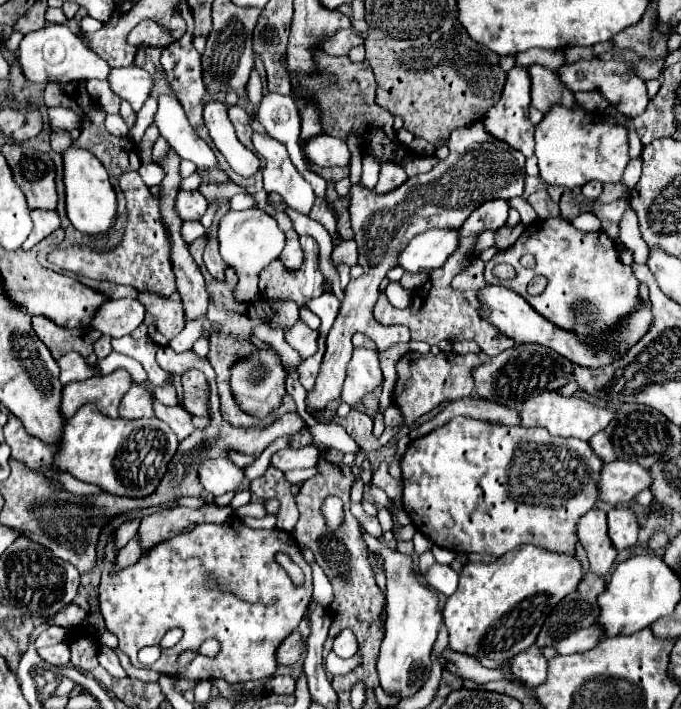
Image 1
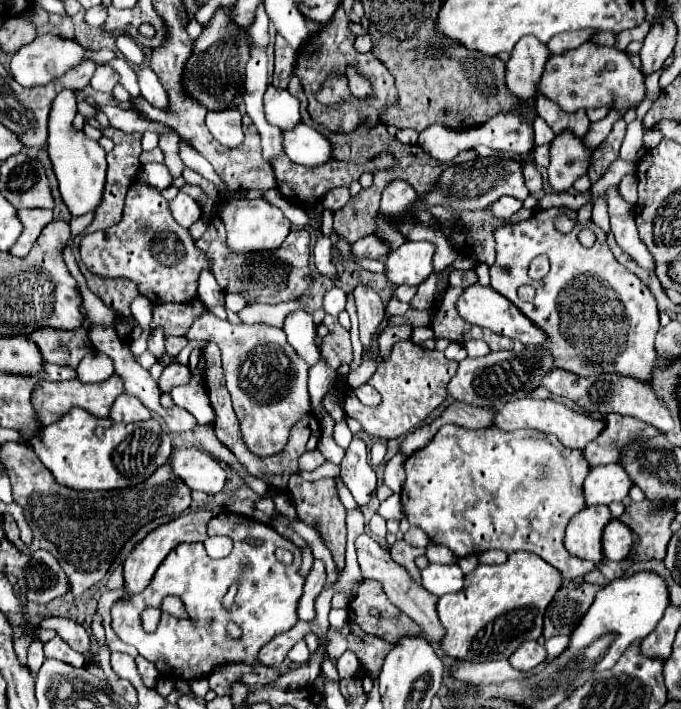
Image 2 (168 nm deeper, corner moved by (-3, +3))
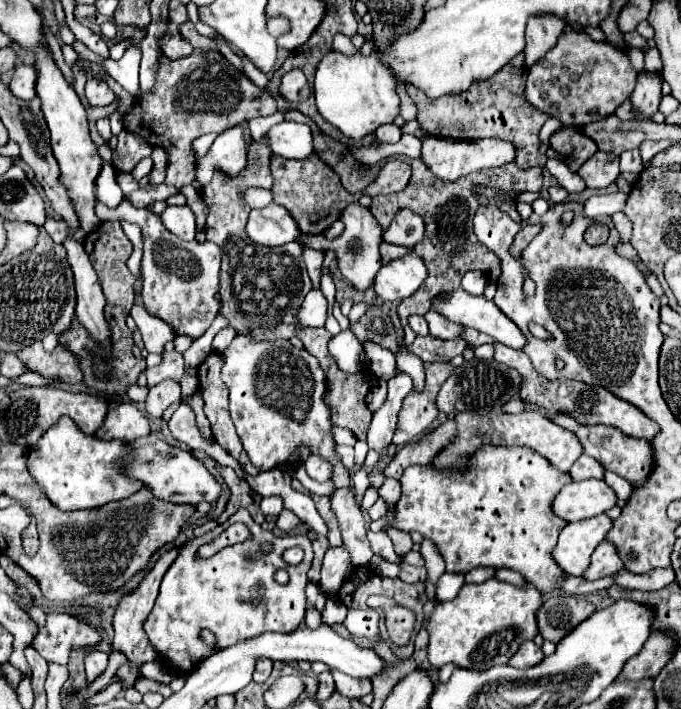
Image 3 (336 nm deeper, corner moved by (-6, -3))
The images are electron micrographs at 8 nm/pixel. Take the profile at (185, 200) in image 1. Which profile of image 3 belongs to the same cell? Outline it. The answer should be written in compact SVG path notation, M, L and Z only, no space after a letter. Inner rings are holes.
M167 206L161 214L161 222L175 236L183 240L195 240L195 216L189 206Z

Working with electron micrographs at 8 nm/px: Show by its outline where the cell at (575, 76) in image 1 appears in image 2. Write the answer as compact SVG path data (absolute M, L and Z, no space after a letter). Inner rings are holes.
M584 42L580 48L568 50L564 54L550 56L538 88L550 100L558 102L566 112L600 106L622 110L640 104L646 96L644 74L630 62L630 58L616 48L600 48L592 42Z

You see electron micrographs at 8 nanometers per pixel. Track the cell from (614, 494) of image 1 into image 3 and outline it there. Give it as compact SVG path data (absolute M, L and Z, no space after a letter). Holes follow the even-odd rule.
M603 480L569 482L555 496L551 510L565 522L579 522L603 514L615 506L617 496Z

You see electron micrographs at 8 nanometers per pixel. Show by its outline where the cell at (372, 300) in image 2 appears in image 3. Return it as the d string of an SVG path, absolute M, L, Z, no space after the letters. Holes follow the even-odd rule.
M351 204L349 208L345 208L345 212L341 214L341 222L345 224L345 230L341 232L341 236L337 236L335 240L323 240L321 244L337 254L335 262L341 274L345 276L345 280L349 280L357 290L367 290L381 268L379 246L383 242L383 228L369 212L369 208L363 208L361 204Z

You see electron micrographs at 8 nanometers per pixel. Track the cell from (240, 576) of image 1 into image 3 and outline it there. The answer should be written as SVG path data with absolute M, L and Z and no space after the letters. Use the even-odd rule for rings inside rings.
M241 508L225 524L219 524L213 532L201 538L191 538L181 546L179 556L163 576L157 604L149 614L149 620L145 622L145 632L149 634L149 640L157 648L159 656L163 656L169 670L175 674L191 672L201 660L213 654L213 648L201 640L201 630L211 630L217 636L221 648L233 646L239 640L247 640L263 632L293 632L305 618L307 610L305 586L311 558L313 550L307 536L287 534L279 538L273 532L267 532L259 524L255 524L249 512ZM233 522L247 524L253 532L253 538L235 546L227 546L207 560L197 560L197 548L211 542L211 538L217 538L217 534ZM263 542L273 544L273 550L269 554L261 552ZM291 546L301 546L305 550L305 558L301 562L301 582L277 584L273 580L273 574L279 568L289 568L281 554L285 548Z

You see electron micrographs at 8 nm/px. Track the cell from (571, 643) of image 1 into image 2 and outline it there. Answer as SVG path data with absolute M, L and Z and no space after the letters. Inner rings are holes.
M562 634L562 636L554 636L554 638L546 640L544 648L546 648L550 658L556 658L556 656L560 656L566 650L568 644L570 644L570 634Z

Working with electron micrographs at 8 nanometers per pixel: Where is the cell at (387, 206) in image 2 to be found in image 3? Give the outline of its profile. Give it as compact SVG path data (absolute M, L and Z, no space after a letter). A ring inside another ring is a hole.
M401 210L401 212L397 212L397 216L393 218L391 226L385 230L383 238L385 238L385 242L389 242L389 244L413 248L413 244L421 242L423 232L425 232L423 220L421 220L415 212Z

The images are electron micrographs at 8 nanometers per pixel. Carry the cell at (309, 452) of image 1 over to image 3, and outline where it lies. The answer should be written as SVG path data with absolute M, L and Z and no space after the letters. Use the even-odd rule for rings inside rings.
M309 456L303 462L307 474L317 480L317 482L327 482L329 480L329 464L325 464L325 460L321 460L319 456Z

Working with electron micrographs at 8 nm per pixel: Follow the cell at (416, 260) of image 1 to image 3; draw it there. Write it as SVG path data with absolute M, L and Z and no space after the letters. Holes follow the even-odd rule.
M409 252L409 256L401 260L393 260L375 276L375 294L389 302L401 302L409 294L413 294L425 280L425 264L421 258L417 258L415 252Z

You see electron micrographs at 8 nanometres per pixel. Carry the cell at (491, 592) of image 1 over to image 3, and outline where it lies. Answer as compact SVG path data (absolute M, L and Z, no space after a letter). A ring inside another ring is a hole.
M497 578L483 584L465 584L453 600L437 602L427 622L427 656L431 666L441 668L451 662L461 668L489 670L497 664L507 664L525 640L537 636L535 612L541 602L541 594L537 594L533 584L517 588Z

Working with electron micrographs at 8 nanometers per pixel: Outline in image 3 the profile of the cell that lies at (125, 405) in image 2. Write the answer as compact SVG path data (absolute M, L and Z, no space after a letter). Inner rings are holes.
M125 400L107 412L105 422L95 432L95 436L99 440L129 442L129 440L147 436L149 432L151 432L151 426L149 426L149 418L145 416L145 412L141 412L137 404Z

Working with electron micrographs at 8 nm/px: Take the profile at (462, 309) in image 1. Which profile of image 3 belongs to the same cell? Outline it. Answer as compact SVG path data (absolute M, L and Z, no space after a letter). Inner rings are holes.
M465 328L463 338L467 342L493 342L495 344L495 360L507 364L509 368L513 368L513 370L517 370L521 374L523 384L521 384L519 396L525 402L541 406L541 408L545 408L549 412L565 412L565 414L573 416L579 424L603 424L603 426L619 428L625 436L631 436L631 438L651 440L659 432L657 424L653 420L645 418L645 414L641 414L639 408L633 408L633 404L625 404L623 400L617 400L609 390L601 388L601 386L589 386L589 384L573 382L573 380L555 380L555 382L543 380L543 376L539 376L535 372L535 368L531 366L531 360L521 350L513 350L509 346L497 344L495 340L491 340L491 336L481 334L477 330L471 330L471 328Z

